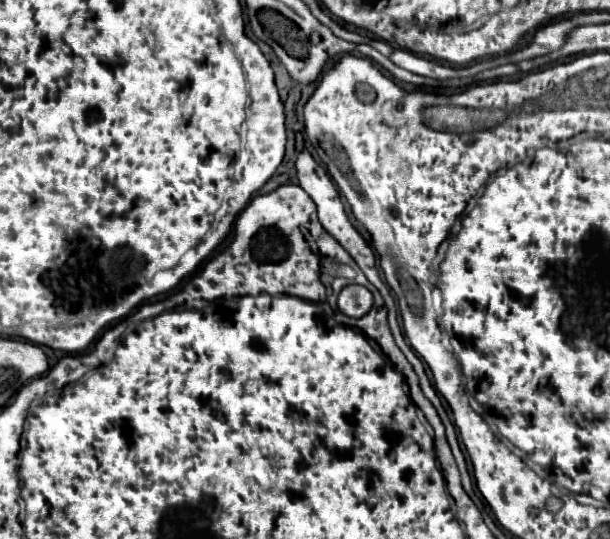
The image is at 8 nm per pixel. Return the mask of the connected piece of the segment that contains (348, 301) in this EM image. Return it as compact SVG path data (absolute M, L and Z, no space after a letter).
M348 285L338 297L338 309L348 317L362 317L372 308L372 293L361 285Z

